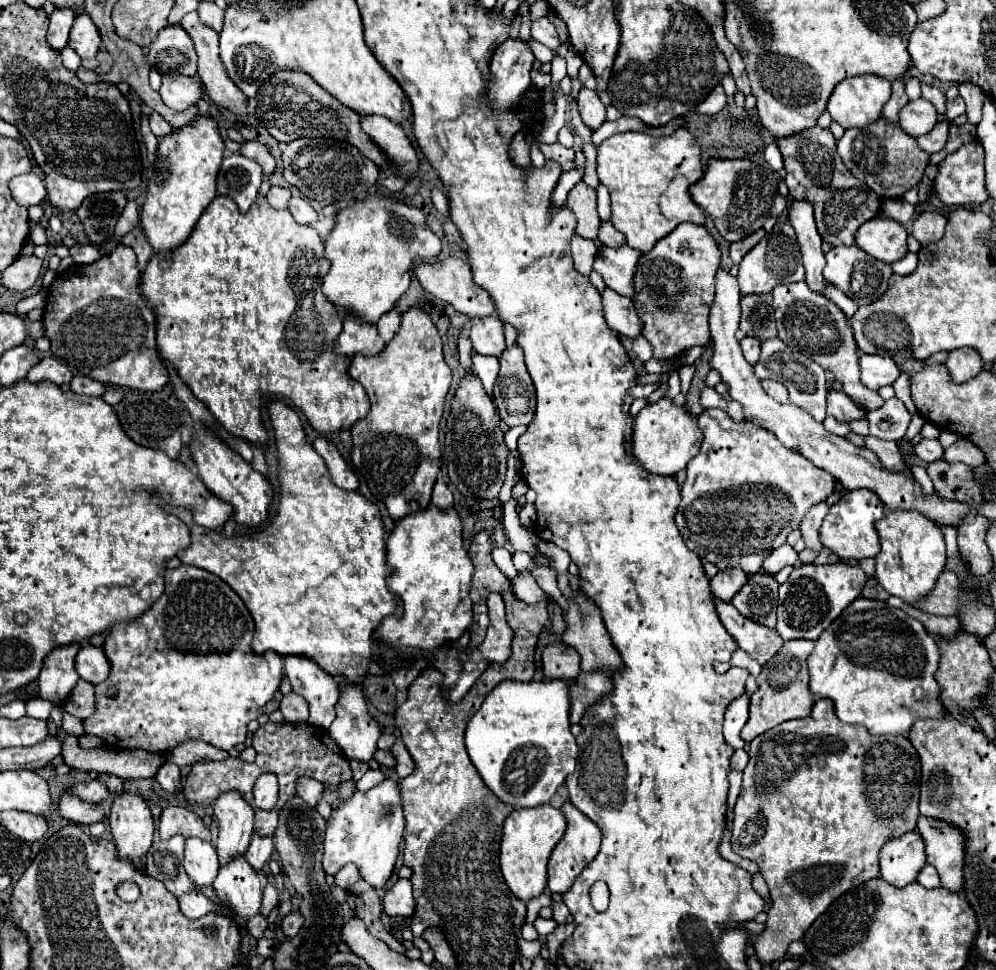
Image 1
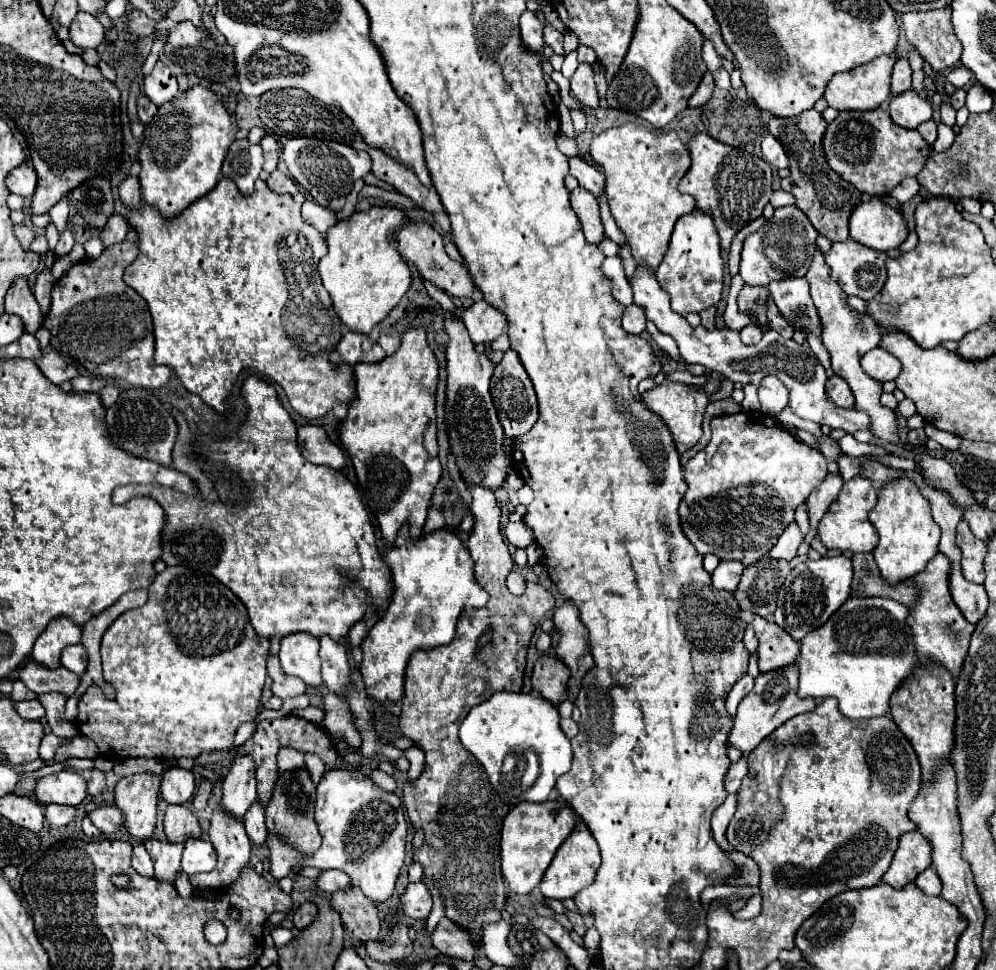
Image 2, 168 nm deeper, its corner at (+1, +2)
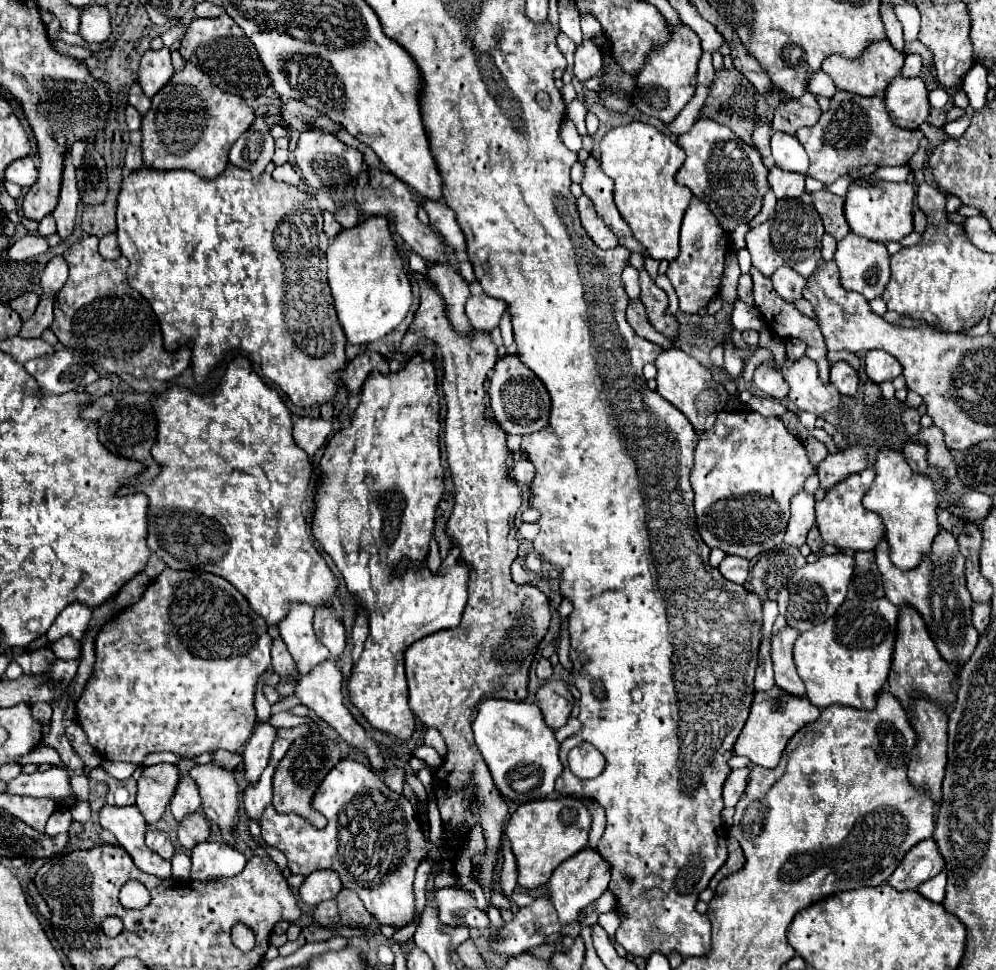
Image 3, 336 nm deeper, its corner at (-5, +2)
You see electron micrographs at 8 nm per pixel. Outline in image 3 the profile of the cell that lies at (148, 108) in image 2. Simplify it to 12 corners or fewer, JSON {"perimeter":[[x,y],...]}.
{"perimeter":[[137,82],[131,86],[127,102],[141,114],[151,100],[141,92]]}

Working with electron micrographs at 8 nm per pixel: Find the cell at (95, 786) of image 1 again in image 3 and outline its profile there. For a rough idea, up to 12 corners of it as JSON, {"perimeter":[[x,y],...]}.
{"perimeter":[[65,768],[19,774],[7,794],[51,796],[73,804]]}

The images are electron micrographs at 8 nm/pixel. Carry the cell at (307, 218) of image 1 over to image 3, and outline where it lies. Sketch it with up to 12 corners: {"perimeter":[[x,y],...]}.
{"perimeter":[[323,212],[325,234],[333,240],[343,226],[333,218],[331,212]]}

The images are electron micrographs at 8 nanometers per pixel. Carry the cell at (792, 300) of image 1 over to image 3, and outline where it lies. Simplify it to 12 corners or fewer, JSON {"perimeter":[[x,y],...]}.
{"perimeter":[[789,266],[773,272],[775,292],[787,302],[803,296],[805,278]]}

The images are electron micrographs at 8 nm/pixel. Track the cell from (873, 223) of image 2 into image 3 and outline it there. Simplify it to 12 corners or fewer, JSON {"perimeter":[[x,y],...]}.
{"perimeter":[[853,182],[845,220],[869,240],[913,232],[909,182]]}

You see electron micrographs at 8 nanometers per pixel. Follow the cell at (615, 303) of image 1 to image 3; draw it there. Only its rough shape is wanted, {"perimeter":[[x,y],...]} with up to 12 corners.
{"perimeter":[[641,300],[629,302],[627,322],[637,336],[665,348],[671,340],[649,324]]}

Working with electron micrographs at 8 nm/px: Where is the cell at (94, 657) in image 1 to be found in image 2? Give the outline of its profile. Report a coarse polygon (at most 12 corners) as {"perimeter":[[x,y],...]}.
{"perimeter":[[83,644],[63,650],[63,666],[77,676],[87,672]]}

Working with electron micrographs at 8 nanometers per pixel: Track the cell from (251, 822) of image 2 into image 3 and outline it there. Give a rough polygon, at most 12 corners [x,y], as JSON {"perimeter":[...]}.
{"perimeter":[[271,760],[257,784],[243,792],[243,804],[251,820],[259,820],[271,804],[271,778],[277,762]]}

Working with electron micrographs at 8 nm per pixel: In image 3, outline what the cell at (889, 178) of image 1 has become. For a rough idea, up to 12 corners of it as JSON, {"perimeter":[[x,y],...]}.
{"perimeter":[[837,90],[797,130],[809,176],[901,166],[921,130],[897,128],[881,96]]}

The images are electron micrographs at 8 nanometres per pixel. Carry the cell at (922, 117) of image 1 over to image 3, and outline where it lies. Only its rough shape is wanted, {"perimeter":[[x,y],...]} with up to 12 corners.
{"perimeter":[[895,76],[885,106],[899,128],[929,116],[925,82]]}

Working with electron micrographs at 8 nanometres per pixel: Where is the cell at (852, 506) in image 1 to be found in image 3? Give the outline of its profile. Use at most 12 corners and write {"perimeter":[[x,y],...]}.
{"perimeter":[[875,470],[847,476],[815,502],[821,538],[837,548],[873,550],[881,516],[861,498]]}

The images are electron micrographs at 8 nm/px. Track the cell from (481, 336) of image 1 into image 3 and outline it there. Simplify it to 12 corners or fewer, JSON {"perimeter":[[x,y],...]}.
{"perimeter":[[487,294],[469,296],[465,314],[477,330],[493,330],[507,304]]}

